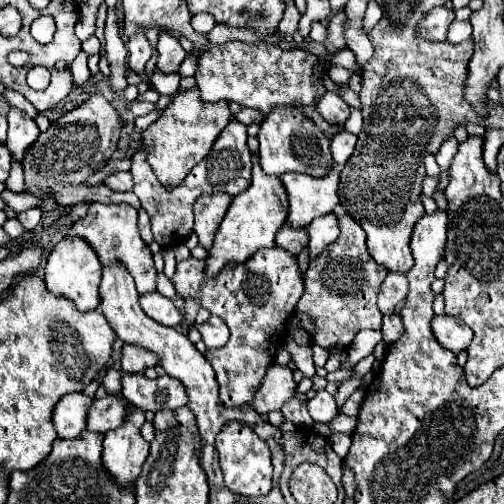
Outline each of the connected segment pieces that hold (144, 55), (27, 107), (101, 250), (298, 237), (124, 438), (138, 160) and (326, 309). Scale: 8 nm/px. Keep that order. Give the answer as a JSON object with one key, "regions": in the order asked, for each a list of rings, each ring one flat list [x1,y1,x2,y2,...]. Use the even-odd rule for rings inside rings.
{"regions":[[[139,29,137,35,129,39,127,49,129,49,129,65,127,65,127,67,129,67,131,71,135,71,135,73,143,71,143,69,145,69,145,63,149,61,151,53,153,53,153,49,151,49,151,45,149,45,143,29]],[[5,91,3,93,3,97,9,101,9,105,11,107,17,107,17,109,21,109,23,113,27,113,29,117,35,117,35,107,29,103,29,99,23,95,23,93,19,93,19,91]],[[93,203,93,207,89,209,87,217,73,223,69,233,69,237,83,237,99,255,99,261,103,265,121,261,127,265,129,273,135,277,135,285,139,293,149,293,157,289,157,271,153,265,153,255,151,249,143,243,141,235,139,235,139,227,137,227,137,211,131,207,123,207,123,205,107,205,107,203]],[[285,223,279,229,275,243,293,255,299,255,301,249,307,247,307,243,309,243,309,233,307,233,307,229,287,229,287,223]],[[129,405,125,423,105,433,103,465,119,485,135,483,149,455,149,443,141,437,139,431,143,423,145,423,145,413]],[[231,119,215,139,211,153,201,159,177,187,165,187,157,181,151,165,147,163,147,149,143,147,133,155,131,175,135,181,133,193,139,197,143,209,151,217,155,241,161,247,177,247,193,231,193,203,197,197,205,193,227,193,235,197,251,185,251,153,247,149,247,129,237,119]],[[349,215,339,217,339,237,327,245,325,251,313,259,305,271,305,293,295,305,295,313,311,317,315,331,313,343,329,349,335,345,347,347,361,329,381,329,381,313,377,307,377,293,387,275,383,265,375,265,367,253,363,229]]]}

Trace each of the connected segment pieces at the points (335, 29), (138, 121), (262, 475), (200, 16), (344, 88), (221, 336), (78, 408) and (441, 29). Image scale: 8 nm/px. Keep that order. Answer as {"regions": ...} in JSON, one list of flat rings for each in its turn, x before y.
{"regions":[[[337,13,331,17,329,23,329,41,327,41,327,49,329,53,337,53,339,49,345,49,345,37,343,37,343,21,345,21,345,13]],[[153,111,146,116,137,117,134,121,134,128,139,133,142,133,151,123,156,121,161,115,161,111]],[[233,421,223,429,217,439,215,447,219,451,219,465,225,475,225,485,239,495,245,497,261,497,271,491,271,479,273,479,273,467,271,467,271,451,267,445,251,431,247,423]],[[197,13,197,15,193,15,191,25,199,33,209,33,213,29,213,25,215,25,215,17,209,15,209,13]],[[337,84,337,86,340,90,340,96,342,99,344,99,344,101,349,105,361,111,362,105,358,93,352,91,347,85]],[[211,315,205,323,197,323,195,329,201,333,203,343,207,345,207,349,217,349,223,347,229,341,229,327,215,315]],[[69,393,59,399,53,409,53,425,61,439,75,439,85,429,85,415,89,405,93,403,91,397,83,393]],[[437,7,433,11,427,13,427,17,421,21,421,35,425,39,447,39,447,31,449,25,455,21,455,13,445,9,445,7]]]}

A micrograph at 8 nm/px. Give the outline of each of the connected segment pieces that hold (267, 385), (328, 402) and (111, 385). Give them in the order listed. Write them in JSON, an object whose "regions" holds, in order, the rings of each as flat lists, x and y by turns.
{"regions":[[[271,365,271,369,267,369,263,377,263,385,259,385,249,405,261,415,273,409,281,409,281,405,293,395,295,387,297,383,293,381,289,367]],[[325,389,317,391,309,401,307,401,307,409,309,415,313,417,313,421,321,421,321,423,329,423,337,417,337,405,335,405,335,397,331,393,327,393]],[[107,369,107,373,105,373,105,377,103,377,103,387,107,389,107,393,109,395,113,395,113,393,119,393,121,391,121,375,119,375,119,371,117,369]]]}

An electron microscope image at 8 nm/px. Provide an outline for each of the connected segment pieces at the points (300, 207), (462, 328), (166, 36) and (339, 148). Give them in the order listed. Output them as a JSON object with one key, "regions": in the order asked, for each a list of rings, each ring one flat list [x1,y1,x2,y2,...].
{"regions":[[[331,169,327,177,307,177,305,173,287,173,281,177,283,187,289,195,291,227,307,227,315,217,331,213,339,203,339,175]],[[435,315,431,321,431,329,435,339,453,353,467,349,473,337,469,325,465,321,459,321,459,317,451,317,451,315]],[[163,29,159,33,159,45,157,45,157,51,159,51,159,59,157,59,157,69,163,71,163,73,173,73,177,71,177,67,181,65,181,61,185,59,185,49,179,45,179,41,167,31]],[[341,131,337,133,333,139,331,139,331,155,333,155,333,161,339,163,339,165,345,165,345,161,351,157,353,153,353,147,357,143,357,137,347,133,347,131]]]}

